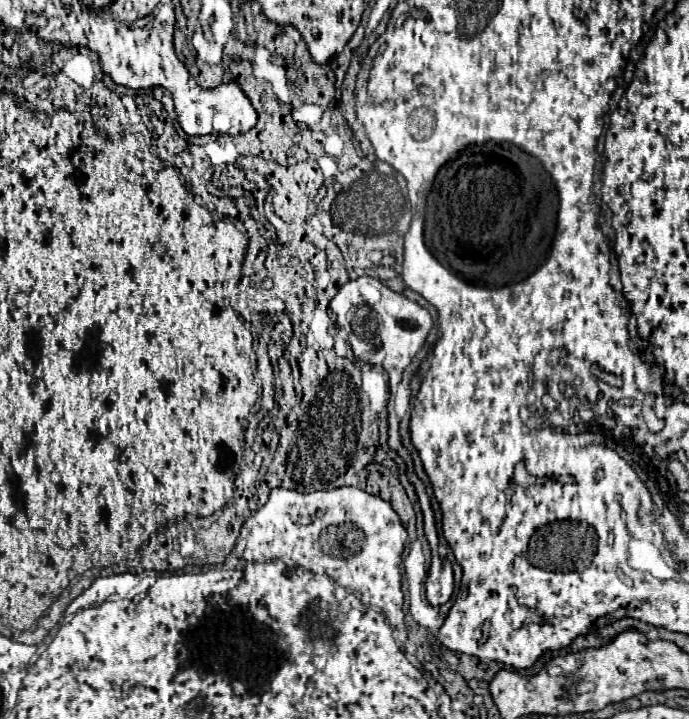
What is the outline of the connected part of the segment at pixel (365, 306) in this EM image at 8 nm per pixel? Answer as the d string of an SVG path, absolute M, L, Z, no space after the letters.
M361 276L343 284L331 300L331 310L337 316L337 324L347 332L347 340L355 356L367 364L379 364L385 368L393 396L397 384L401 382L403 370L425 344L425 338L433 326L431 314L417 302L389 290L371 276Z

